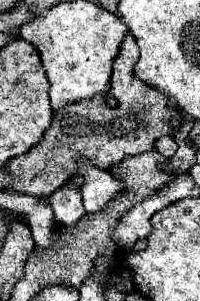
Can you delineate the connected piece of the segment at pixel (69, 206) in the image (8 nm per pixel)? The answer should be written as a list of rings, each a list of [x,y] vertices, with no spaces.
[[[62,186],[50,194],[49,200],[58,224],[74,226],[86,214],[80,190],[74,190],[72,186]]]

